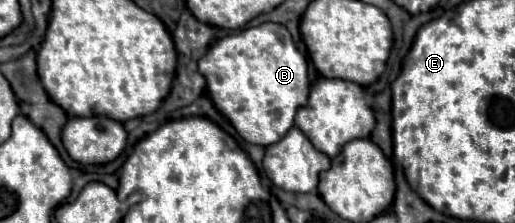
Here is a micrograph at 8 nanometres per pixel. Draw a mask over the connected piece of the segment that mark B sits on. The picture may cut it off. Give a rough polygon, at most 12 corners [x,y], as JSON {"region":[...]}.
{"region":[[261,23],[201,57],[215,107],[253,145],[293,127],[307,58]]}

